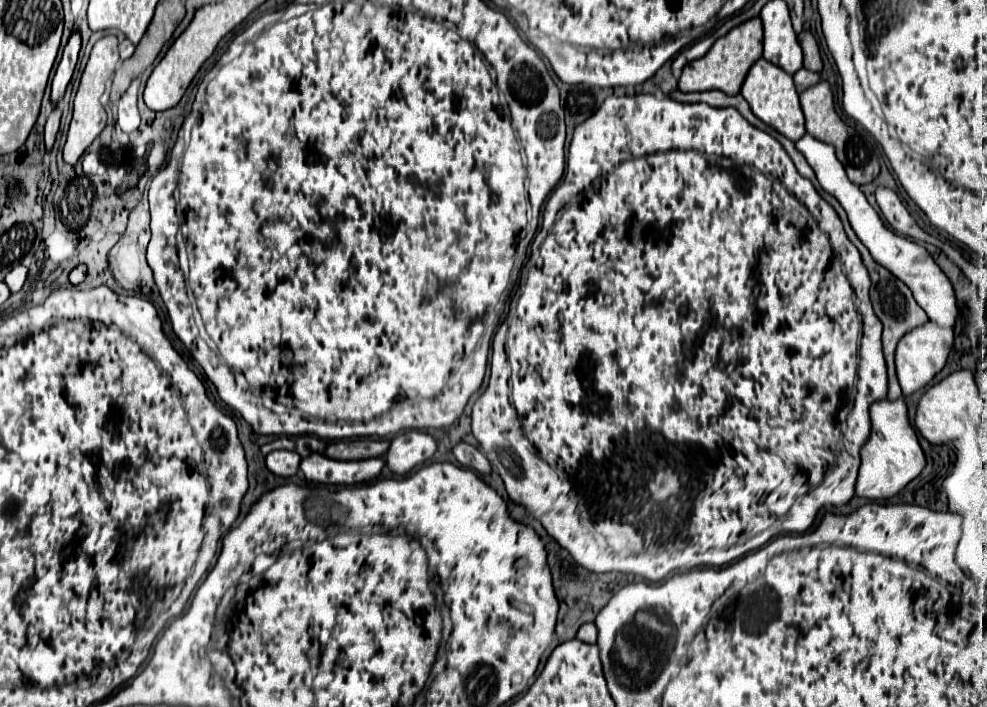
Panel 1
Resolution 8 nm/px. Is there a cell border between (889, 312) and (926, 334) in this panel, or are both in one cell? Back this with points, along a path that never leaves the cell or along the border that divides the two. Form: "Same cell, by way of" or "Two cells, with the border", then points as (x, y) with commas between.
Two cells, with the border (896, 369), (894, 358), (899, 341), (910, 330), (918, 329), (930, 320)

